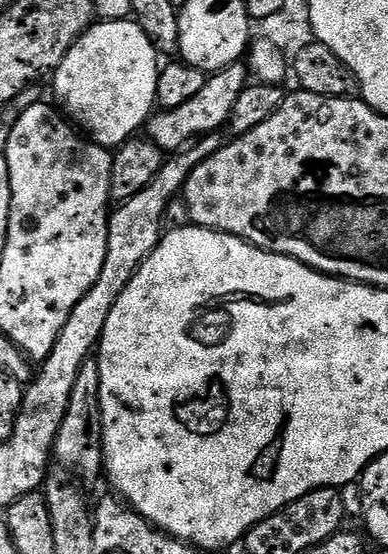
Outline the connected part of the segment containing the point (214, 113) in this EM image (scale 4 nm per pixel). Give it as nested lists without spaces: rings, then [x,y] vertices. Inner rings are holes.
[[[244,61],[231,64],[222,70],[212,71],[206,77],[200,91],[185,104],[170,110],[158,109],[150,117],[147,123],[147,137],[161,150],[180,152],[204,134],[218,133],[228,123],[231,108],[235,108],[235,100],[239,100],[239,92],[243,92],[250,82],[251,73]]]

